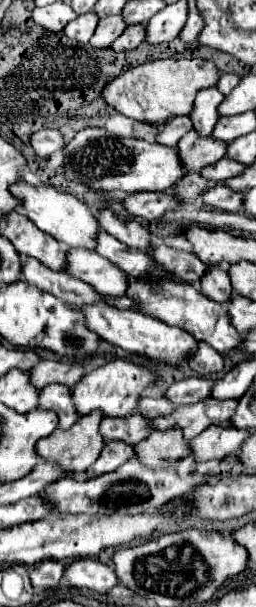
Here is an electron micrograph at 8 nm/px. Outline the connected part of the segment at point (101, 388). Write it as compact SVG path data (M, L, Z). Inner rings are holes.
M112 360L92 372L88 372L72 390L74 402L78 406L78 414L90 414L92 410L102 410L104 416L126 416L138 410L138 402L142 392L158 380L156 370L152 366L134 364L130 360Z

